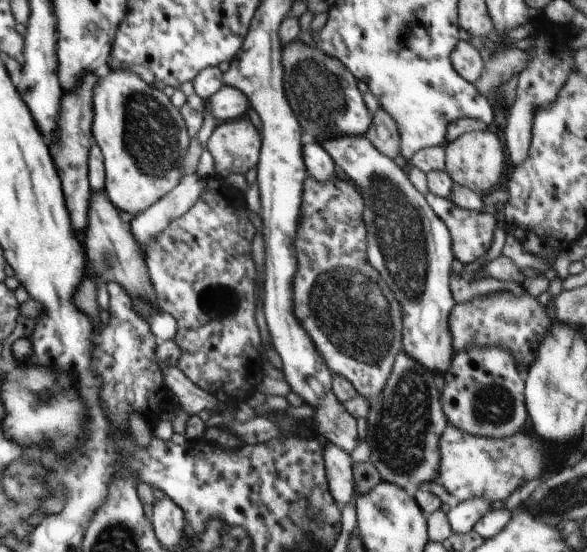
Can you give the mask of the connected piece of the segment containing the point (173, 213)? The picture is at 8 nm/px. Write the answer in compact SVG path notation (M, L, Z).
M194 173L185 175L181 184L172 192L161 198L156 205L146 210L144 214L133 216L128 232L134 234L136 242L142 246L145 252L146 244L160 234L168 223L175 218L180 218L189 208L196 204L200 194L206 188L206 180Z

